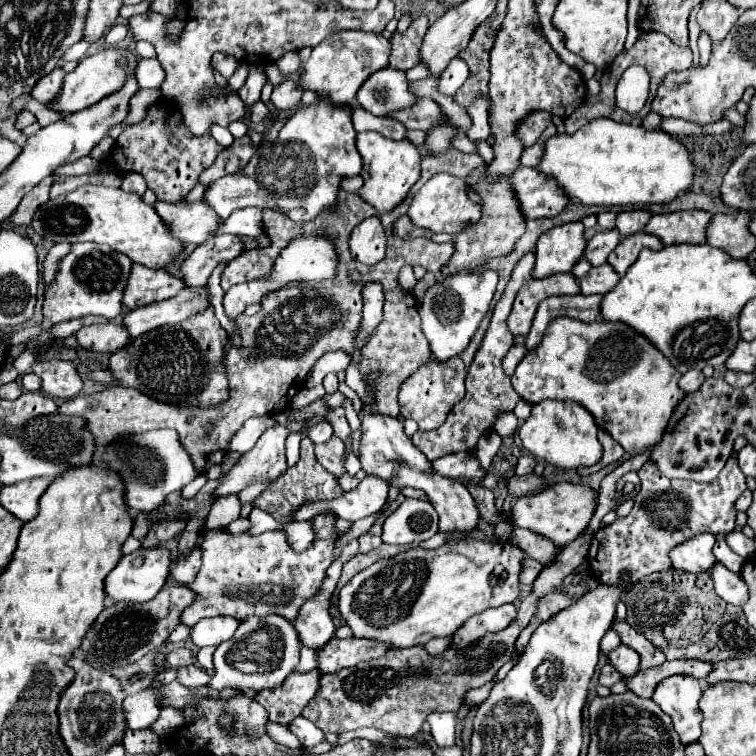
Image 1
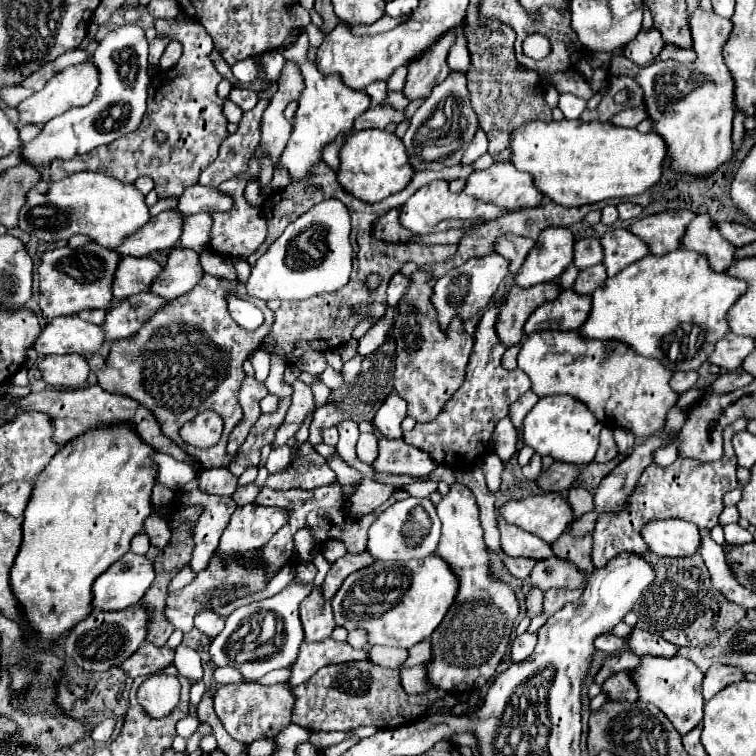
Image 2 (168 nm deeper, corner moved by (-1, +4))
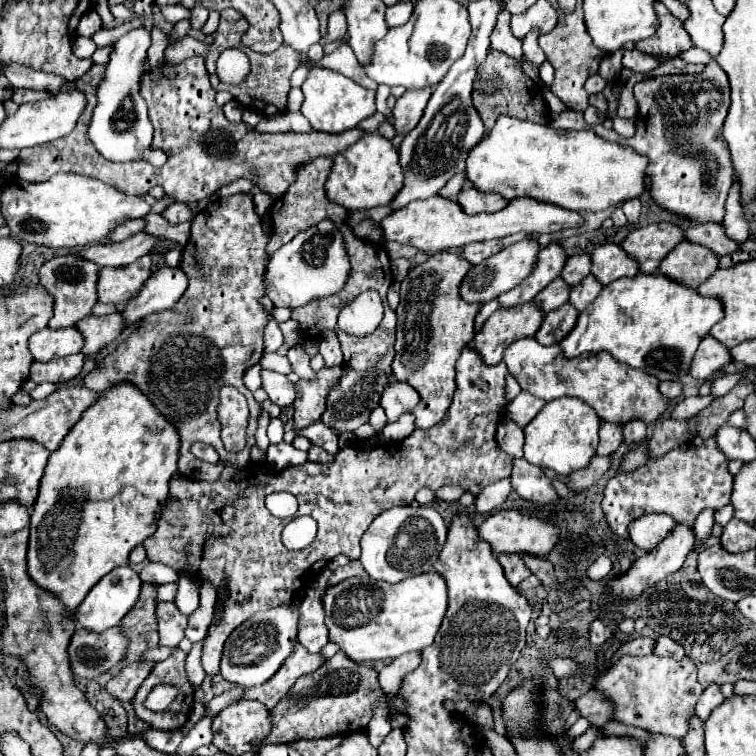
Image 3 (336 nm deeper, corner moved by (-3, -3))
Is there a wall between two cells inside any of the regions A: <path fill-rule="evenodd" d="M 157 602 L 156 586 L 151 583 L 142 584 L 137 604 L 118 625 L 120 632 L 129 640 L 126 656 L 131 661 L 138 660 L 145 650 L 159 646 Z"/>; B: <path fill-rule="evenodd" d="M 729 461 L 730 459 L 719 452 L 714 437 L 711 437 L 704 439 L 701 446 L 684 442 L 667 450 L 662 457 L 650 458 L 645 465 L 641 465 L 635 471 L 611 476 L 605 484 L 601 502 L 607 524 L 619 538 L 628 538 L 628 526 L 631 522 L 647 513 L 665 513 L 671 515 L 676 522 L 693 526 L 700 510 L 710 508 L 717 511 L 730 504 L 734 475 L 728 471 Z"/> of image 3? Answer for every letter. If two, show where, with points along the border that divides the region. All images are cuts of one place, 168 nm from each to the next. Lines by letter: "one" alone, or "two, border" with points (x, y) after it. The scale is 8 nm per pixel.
A: one
B: one

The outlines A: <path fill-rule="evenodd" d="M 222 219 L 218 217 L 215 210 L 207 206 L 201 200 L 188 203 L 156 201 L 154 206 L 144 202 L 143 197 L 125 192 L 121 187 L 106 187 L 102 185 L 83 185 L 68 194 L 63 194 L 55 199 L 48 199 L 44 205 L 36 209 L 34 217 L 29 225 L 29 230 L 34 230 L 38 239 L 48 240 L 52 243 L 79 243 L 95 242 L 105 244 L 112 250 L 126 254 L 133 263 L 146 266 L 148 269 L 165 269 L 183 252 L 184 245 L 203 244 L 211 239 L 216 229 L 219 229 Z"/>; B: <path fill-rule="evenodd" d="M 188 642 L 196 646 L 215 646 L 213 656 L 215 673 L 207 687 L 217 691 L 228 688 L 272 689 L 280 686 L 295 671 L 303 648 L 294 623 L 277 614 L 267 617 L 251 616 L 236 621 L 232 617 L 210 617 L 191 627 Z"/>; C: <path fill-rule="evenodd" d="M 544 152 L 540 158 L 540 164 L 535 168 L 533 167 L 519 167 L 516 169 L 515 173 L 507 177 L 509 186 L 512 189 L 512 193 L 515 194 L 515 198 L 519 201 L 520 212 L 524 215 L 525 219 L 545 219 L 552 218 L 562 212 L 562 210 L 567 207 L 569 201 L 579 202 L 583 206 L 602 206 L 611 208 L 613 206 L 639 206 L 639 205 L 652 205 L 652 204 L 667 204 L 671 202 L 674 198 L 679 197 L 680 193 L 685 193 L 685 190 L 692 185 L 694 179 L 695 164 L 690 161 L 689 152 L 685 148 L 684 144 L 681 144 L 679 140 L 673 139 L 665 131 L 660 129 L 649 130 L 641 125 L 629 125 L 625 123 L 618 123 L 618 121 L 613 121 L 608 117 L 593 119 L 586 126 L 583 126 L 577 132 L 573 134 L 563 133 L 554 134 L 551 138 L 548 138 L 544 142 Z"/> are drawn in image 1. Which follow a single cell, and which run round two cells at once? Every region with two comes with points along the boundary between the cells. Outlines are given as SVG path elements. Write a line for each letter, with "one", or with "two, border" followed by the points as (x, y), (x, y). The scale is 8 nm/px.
A: two, border (153, 206), (170, 229), (170, 232), (183, 245)
B: two, border (239, 621), (232, 635), (222, 641), (217, 647)
C: two, border (535, 169), (550, 177), (569, 200)

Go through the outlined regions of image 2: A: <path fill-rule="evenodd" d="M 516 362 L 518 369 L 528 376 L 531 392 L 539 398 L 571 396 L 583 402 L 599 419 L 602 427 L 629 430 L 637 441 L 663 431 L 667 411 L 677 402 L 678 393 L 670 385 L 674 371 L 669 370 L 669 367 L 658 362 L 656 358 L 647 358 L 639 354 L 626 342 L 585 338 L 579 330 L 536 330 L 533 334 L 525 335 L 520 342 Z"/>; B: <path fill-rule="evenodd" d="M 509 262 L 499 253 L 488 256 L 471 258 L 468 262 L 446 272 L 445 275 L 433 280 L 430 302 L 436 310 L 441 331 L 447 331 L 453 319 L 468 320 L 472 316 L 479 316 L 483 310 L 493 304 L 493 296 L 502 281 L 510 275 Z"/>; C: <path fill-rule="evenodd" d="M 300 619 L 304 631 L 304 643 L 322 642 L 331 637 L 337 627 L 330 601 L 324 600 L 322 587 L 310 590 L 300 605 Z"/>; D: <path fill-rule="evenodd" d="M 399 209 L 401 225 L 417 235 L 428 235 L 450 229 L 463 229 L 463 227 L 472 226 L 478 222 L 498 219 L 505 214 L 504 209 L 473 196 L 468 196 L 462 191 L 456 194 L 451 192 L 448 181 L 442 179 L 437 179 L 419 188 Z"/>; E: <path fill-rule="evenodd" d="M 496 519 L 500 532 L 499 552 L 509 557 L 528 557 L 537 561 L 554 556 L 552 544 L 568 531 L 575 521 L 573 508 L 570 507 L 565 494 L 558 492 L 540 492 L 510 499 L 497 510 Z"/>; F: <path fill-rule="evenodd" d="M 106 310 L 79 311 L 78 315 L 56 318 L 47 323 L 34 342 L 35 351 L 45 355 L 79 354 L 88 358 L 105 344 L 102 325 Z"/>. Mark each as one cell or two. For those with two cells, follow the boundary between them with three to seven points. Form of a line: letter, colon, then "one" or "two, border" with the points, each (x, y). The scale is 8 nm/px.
A: one
B: one
C: one
D: one
E: two, border (497, 515), (509, 524), (516, 525), (527, 532), (535, 533), (551, 545)
F: two, border (77, 315), (89, 321), (101, 326)

